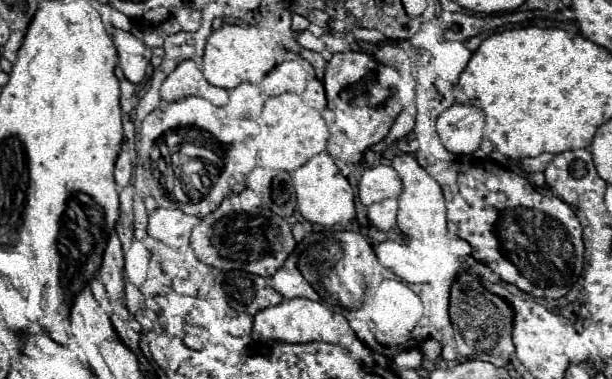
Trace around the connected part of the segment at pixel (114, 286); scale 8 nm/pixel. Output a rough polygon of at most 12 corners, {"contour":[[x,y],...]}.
{"contour":[[109,236],[99,274],[109,298],[123,296],[123,246]]}

